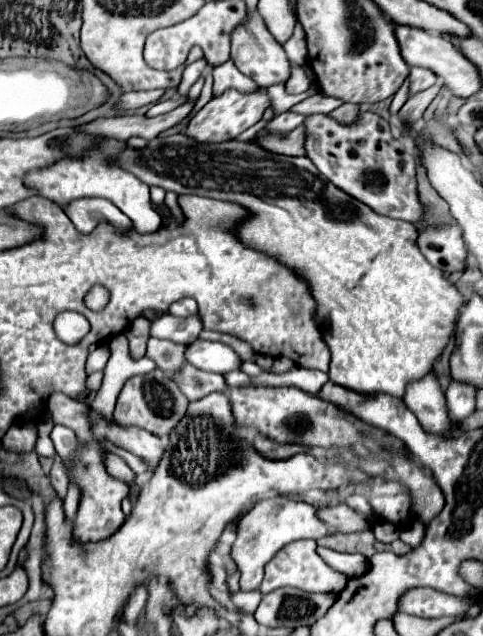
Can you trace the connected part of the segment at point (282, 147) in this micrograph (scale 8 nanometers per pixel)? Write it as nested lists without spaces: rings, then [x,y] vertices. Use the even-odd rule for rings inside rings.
[[[299,125],[289,133],[267,133],[263,137],[257,135],[253,141],[257,141],[261,149],[269,149],[271,153],[305,157],[305,125]]]

